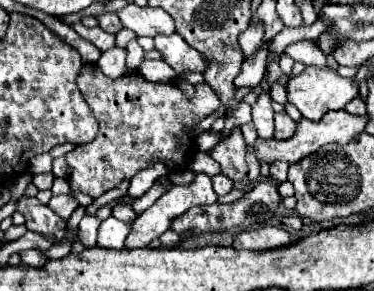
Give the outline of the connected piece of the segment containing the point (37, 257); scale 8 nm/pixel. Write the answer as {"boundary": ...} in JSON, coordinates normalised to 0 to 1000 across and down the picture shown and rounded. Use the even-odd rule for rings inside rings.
{"boundary":[[[59,863],[53,869],[53,890],[59,890],[59,904],[91,911],[91,918],[112,918],[128,897],[107,863]]]}

